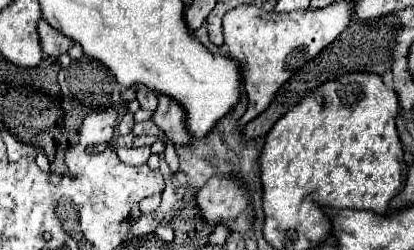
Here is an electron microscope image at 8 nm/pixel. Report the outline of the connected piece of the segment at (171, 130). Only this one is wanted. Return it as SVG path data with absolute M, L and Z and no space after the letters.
M161 94L159 96L159 106L153 114L153 120L173 140L175 146L189 144L191 136L189 136L187 126L185 126L185 114L175 100Z

